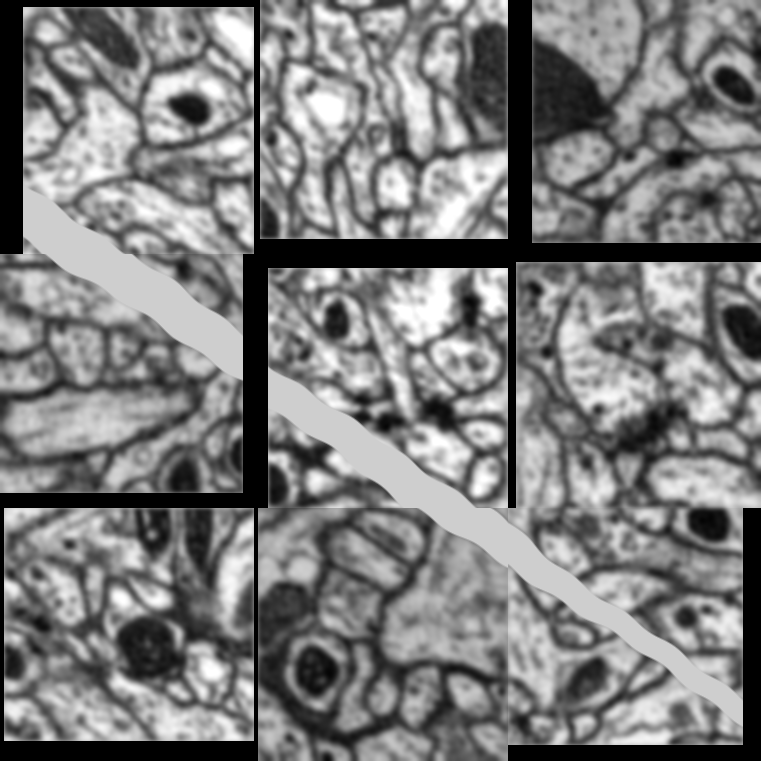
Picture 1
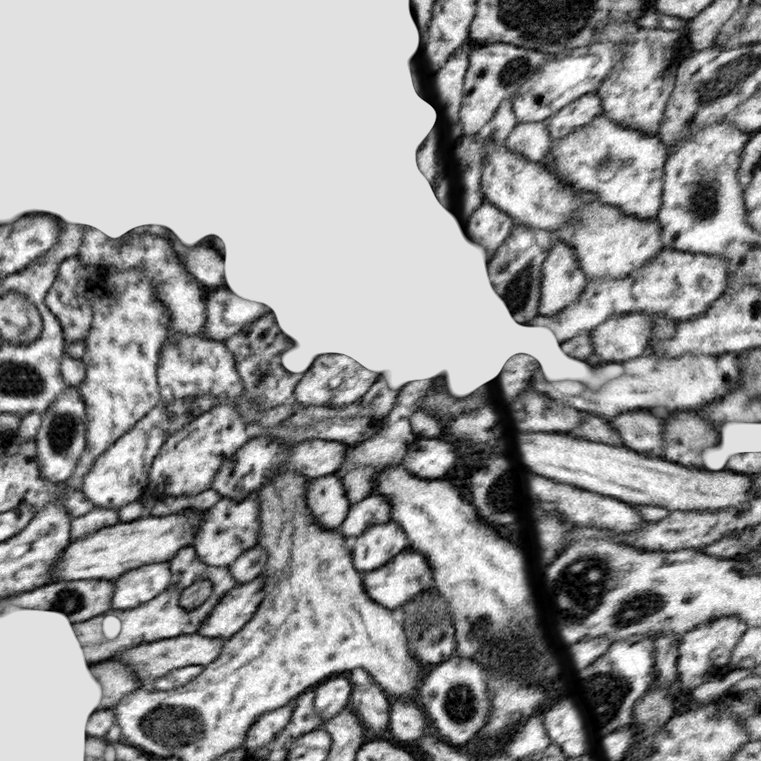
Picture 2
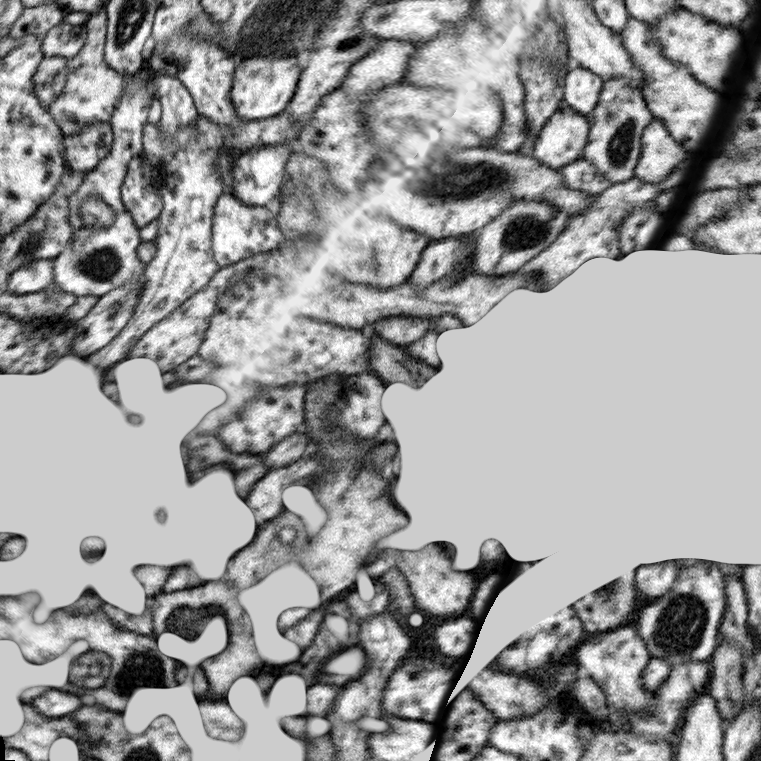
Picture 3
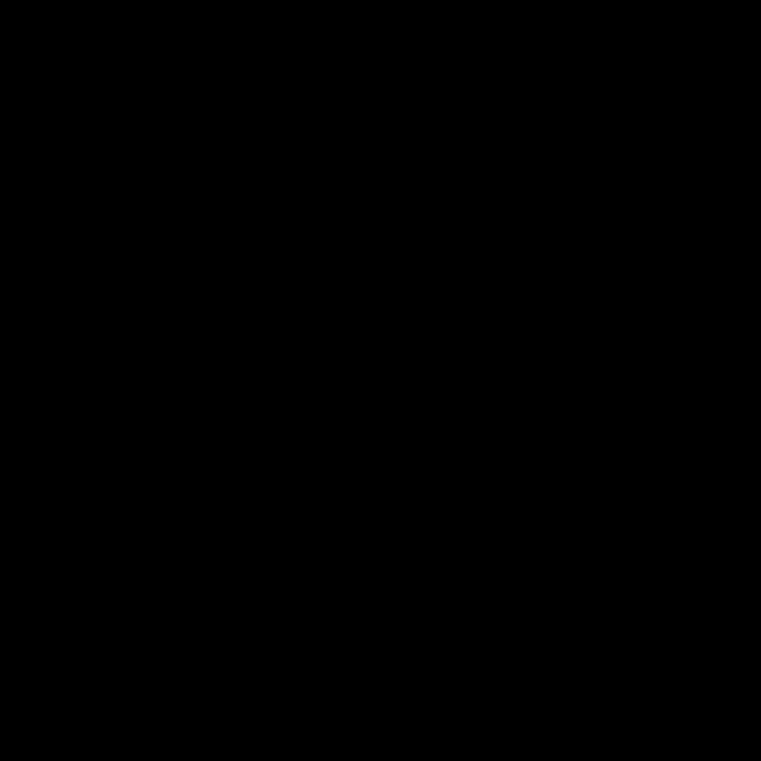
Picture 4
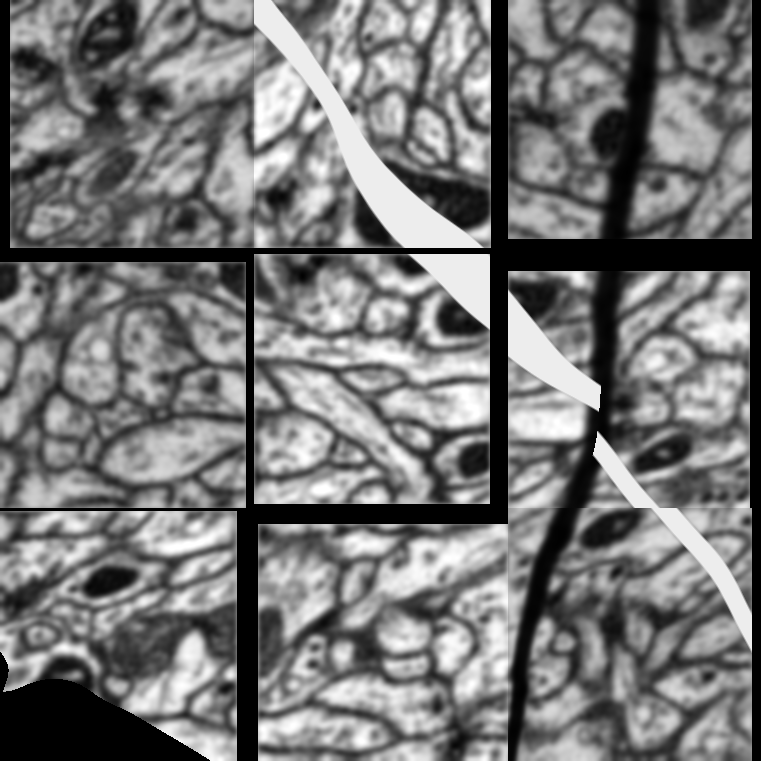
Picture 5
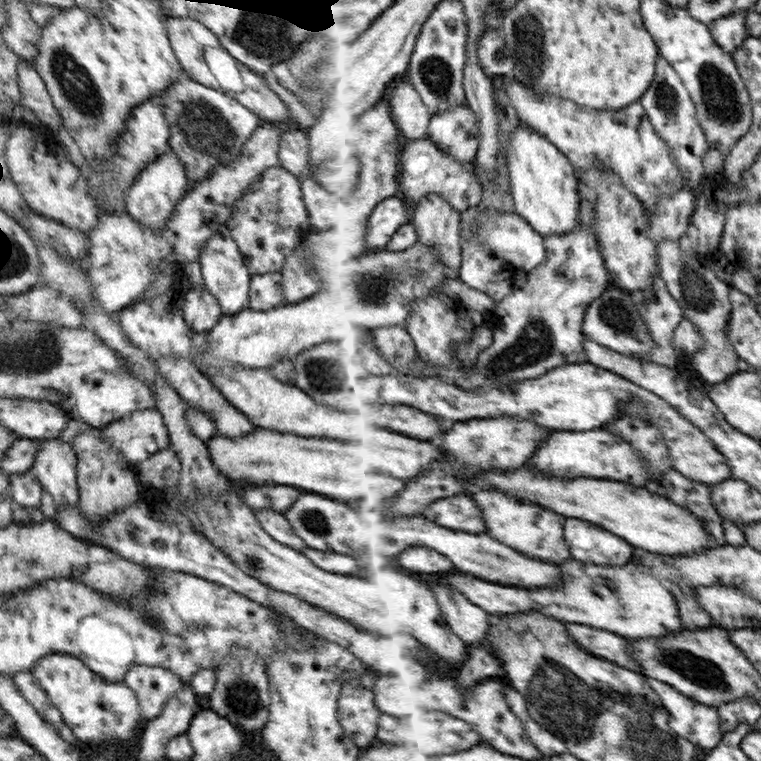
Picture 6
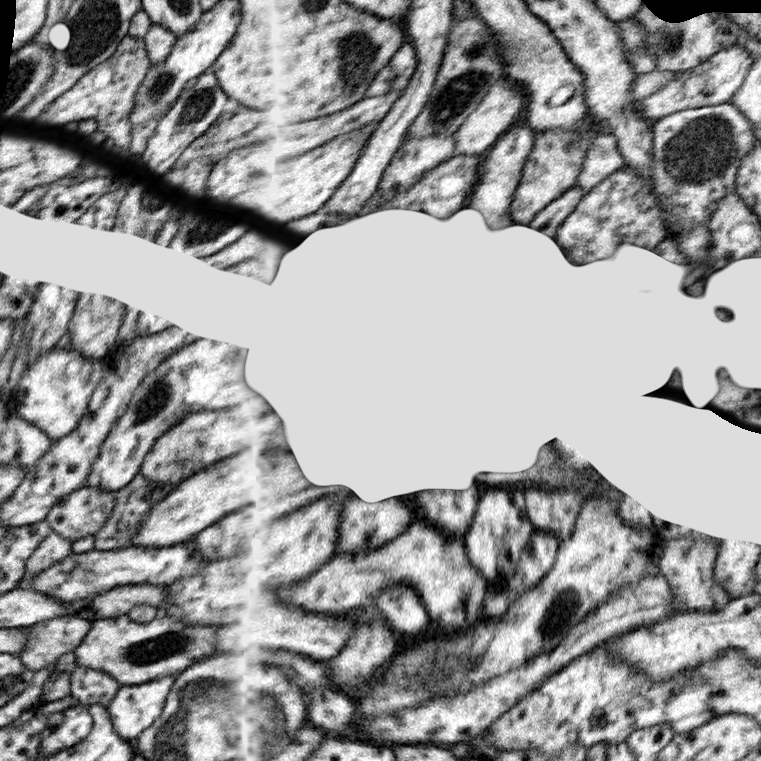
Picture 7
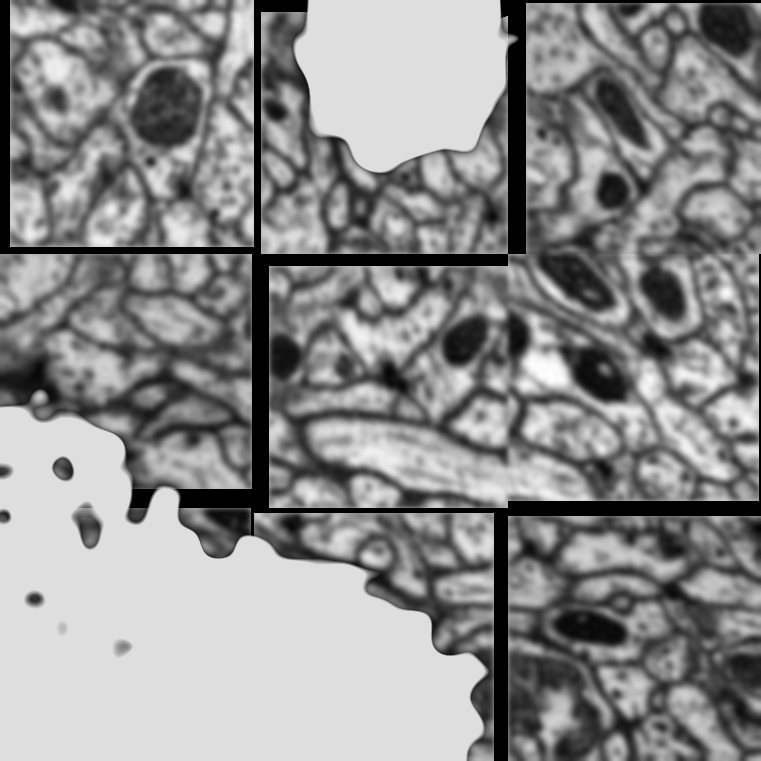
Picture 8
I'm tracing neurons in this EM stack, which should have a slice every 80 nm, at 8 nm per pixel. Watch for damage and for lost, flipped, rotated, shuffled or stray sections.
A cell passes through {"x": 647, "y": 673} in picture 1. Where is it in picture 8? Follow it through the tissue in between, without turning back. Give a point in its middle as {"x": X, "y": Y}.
{"x": 669, "y": 662}

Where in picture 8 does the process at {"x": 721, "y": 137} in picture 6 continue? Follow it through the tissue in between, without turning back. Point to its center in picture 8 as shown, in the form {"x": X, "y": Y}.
{"x": 596, "y": 11}

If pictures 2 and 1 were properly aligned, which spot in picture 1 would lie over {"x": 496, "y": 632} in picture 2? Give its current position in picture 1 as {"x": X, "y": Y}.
{"x": 276, "y": 601}

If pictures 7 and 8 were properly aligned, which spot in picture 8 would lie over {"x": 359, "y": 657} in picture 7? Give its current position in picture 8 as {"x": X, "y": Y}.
{"x": 410, "y": 594}

